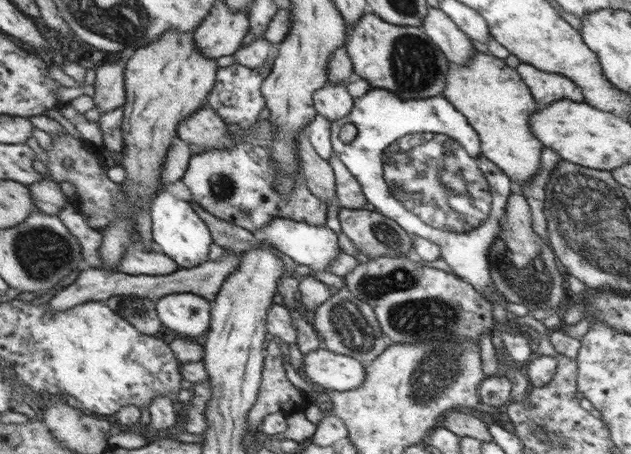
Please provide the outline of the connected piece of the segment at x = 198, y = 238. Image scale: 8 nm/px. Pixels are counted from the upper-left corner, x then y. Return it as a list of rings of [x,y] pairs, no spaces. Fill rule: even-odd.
[[[160,187],[150,204],[152,235],[158,250],[173,258],[180,268],[196,267],[209,259],[208,252],[213,242],[210,230],[189,202]]]

